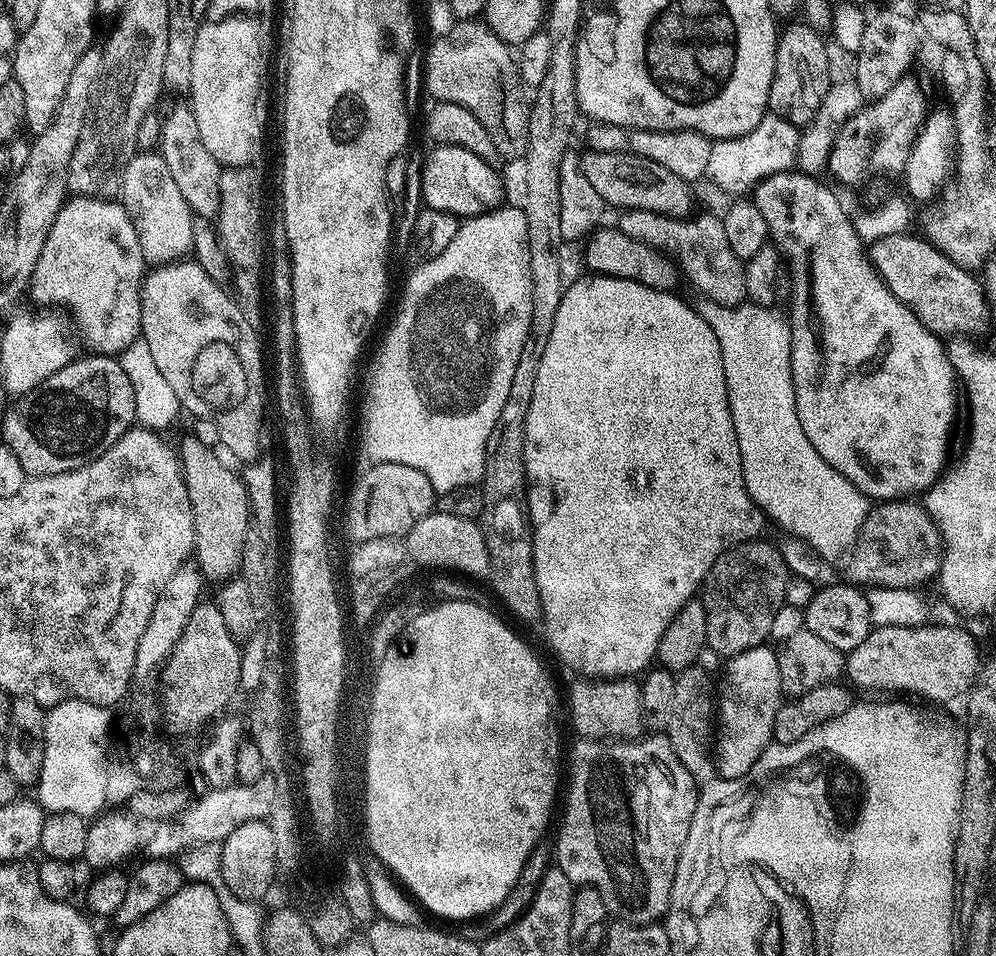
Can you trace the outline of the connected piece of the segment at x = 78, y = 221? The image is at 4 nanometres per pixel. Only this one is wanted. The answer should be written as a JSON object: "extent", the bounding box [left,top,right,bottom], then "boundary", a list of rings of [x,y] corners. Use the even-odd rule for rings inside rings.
{"extent":[30,195,146,354],"boundary":[[[73,195],[65,199],[64,205],[58,210],[58,218],[54,218],[54,226],[50,226],[50,234],[46,238],[46,246],[42,246],[42,254],[38,254],[38,266],[32,275],[30,290],[38,300],[37,303],[48,306],[64,306],[66,304],[75,314],[75,319],[88,327],[88,340],[93,344],[95,351],[100,354],[119,354],[126,350],[140,336],[140,319],[142,318],[142,306],[140,305],[140,288],[144,285],[146,275],[146,261],[142,254],[142,246],[138,246],[138,234],[134,230],[134,222],[126,214],[124,205],[112,198],[99,196]]]}

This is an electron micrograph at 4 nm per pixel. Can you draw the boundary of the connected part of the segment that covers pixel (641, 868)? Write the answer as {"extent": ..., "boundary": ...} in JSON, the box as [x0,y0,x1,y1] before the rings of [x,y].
{"extent":[554,735,698,924],"boundary":[[[667,735],[616,738],[611,742],[577,739],[572,748],[572,781],[568,784],[568,805],[554,843],[555,867],[570,878],[573,886],[596,888],[613,917],[629,924],[659,921],[673,903],[674,870],[690,822],[694,818],[698,780],[672,753]]]}

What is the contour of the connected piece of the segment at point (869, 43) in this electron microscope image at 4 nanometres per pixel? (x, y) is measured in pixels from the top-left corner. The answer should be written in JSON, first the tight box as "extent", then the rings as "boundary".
{"extent":[852,10,920,103],"boundary":[[[880,10],[867,17],[860,48],[854,56],[852,81],[864,102],[872,103],[882,98],[891,86],[907,75],[918,50],[918,38],[920,39],[920,32],[915,19],[902,12]]]}

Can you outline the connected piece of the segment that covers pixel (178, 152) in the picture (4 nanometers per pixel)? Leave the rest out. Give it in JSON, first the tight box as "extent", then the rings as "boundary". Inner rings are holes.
{"extent":[158,103,222,217],"boundary":[[[187,103],[174,105],[159,121],[158,155],[166,162],[170,175],[174,177],[174,183],[178,185],[178,191],[182,194],[182,198],[186,198],[192,213],[197,217],[215,217],[220,201],[218,198],[218,182],[220,181],[222,165],[214,158],[214,154],[210,154],[210,150],[206,150],[206,145],[202,143],[202,133],[198,130],[198,118],[194,118],[192,109]]]}

